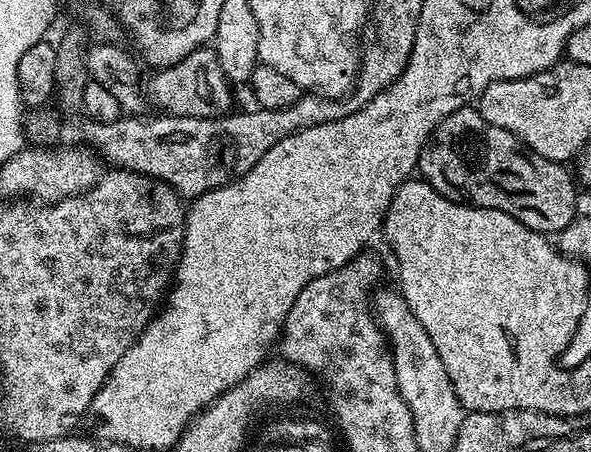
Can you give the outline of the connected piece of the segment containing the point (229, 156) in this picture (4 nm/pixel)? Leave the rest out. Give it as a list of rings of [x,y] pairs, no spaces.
[[[369,53],[364,56],[359,71],[359,86],[342,99],[324,99],[322,95],[303,93],[283,109],[252,109],[241,111],[238,115],[229,113],[216,119],[153,113],[157,115],[150,119],[122,117],[113,123],[90,122],[87,143],[106,164],[122,171],[134,171],[161,179],[178,195],[192,201],[225,184],[230,178],[229,170],[237,163],[237,151],[241,154],[240,170],[249,171],[257,164],[259,157],[263,157],[271,145],[279,145],[283,137],[291,137],[291,133],[299,133],[315,125],[327,125],[355,113],[373,98],[379,87],[377,78],[382,78],[382,75],[375,57]]]

